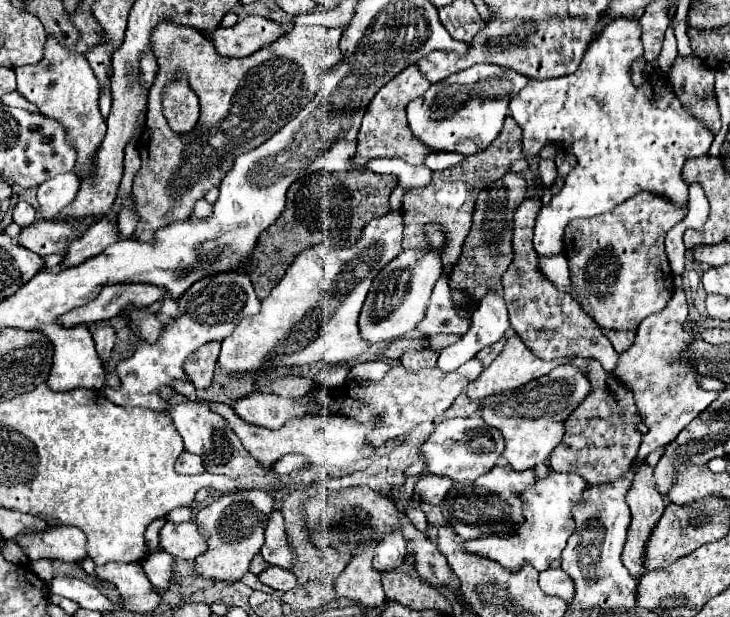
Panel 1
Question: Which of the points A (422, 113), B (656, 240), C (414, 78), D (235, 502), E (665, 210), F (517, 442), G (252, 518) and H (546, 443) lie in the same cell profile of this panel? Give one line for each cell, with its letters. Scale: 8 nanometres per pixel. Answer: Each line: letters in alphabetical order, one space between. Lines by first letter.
A
B E
C
D G
F H

